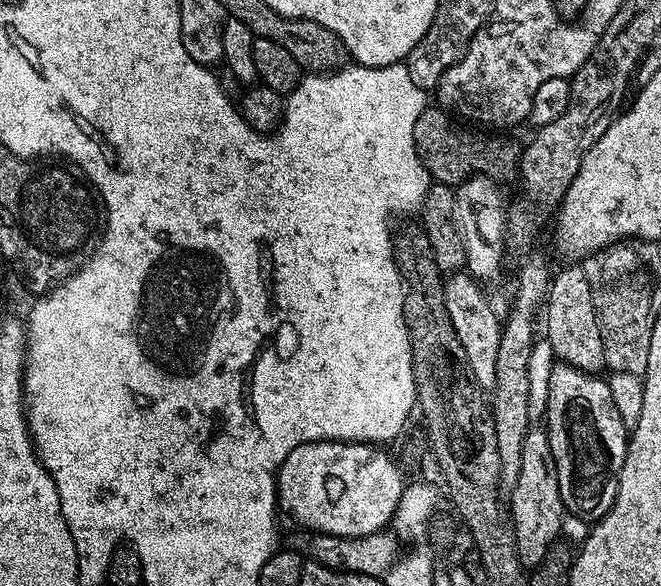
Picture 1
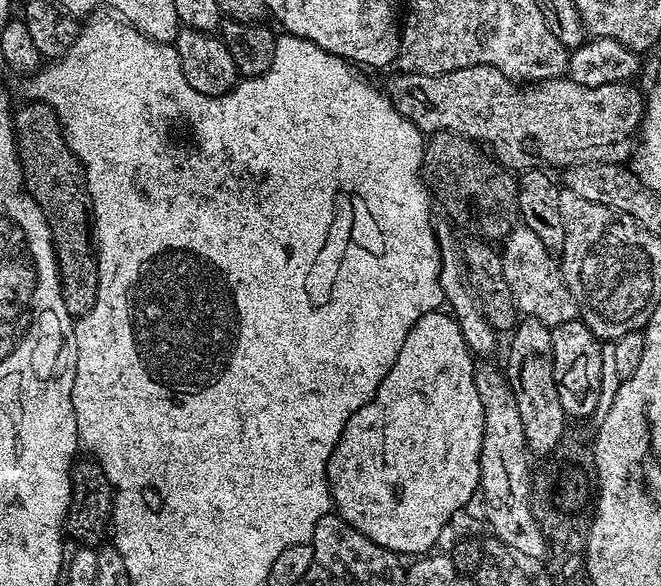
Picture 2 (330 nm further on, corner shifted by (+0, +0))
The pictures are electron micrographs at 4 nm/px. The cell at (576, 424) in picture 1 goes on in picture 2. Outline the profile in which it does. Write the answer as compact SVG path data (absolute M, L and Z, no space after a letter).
M577 318L552 328L552 345L554 382L558 386L558 398L562 402L565 417L592 415L595 417L601 407L600 383L604 380L604 368L606 372L606 356L605 353L604 356L600 353L601 341L597 340L596 335L585 326L583 320Z

